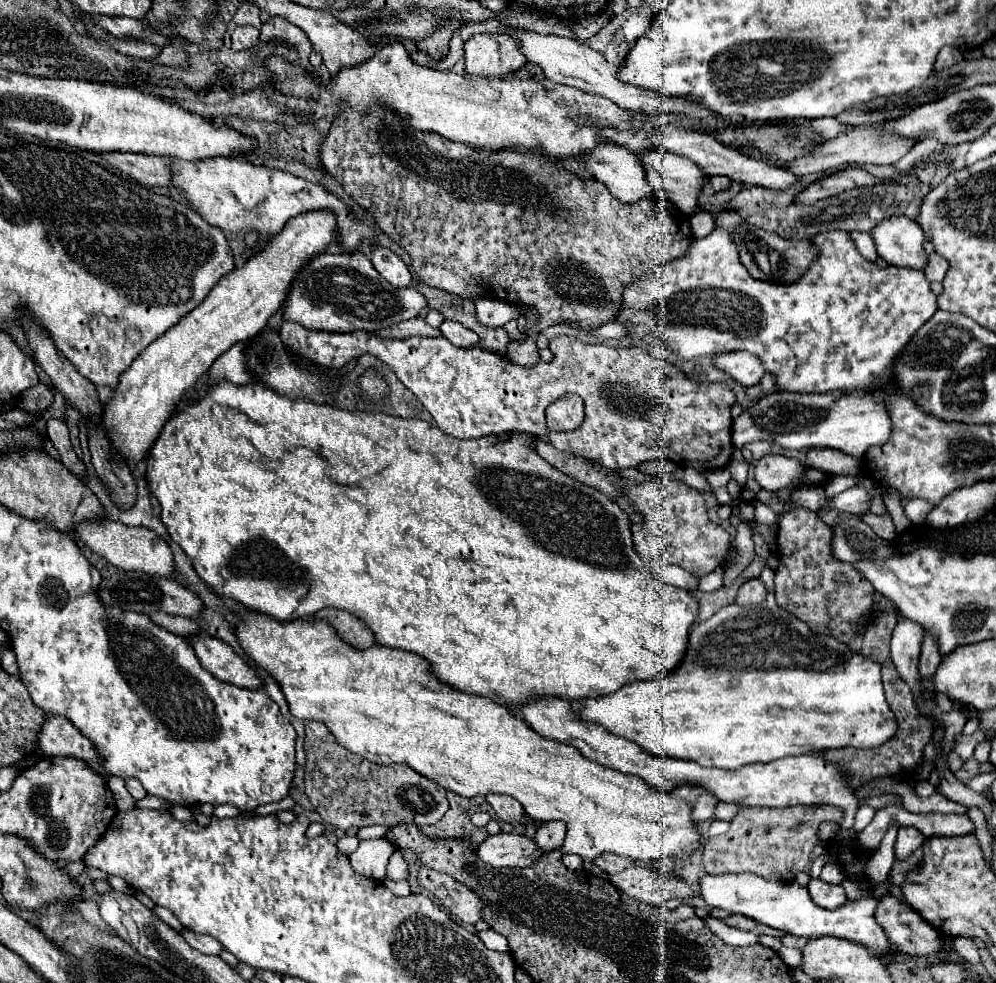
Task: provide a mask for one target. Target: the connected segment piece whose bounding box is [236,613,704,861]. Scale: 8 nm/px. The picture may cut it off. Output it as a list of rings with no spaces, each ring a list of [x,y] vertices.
[[[262,613],[238,615],[236,635],[242,649],[256,661],[256,665],[266,669],[280,683],[294,717],[302,721],[322,721],[340,745],[372,763],[406,763],[414,771],[428,779],[436,779],[444,789],[462,797],[504,793],[518,799],[532,819],[564,821],[568,825],[568,835],[560,847],[562,853],[576,853],[590,861],[608,851],[630,857],[632,861],[660,861],[668,857],[684,859],[696,853],[704,841],[686,799],[650,787],[636,775],[590,761],[580,755],[576,747],[542,737],[504,705],[486,697],[462,693],[434,677],[430,663],[420,655],[382,645],[358,651],[348,643],[342,643],[342,639],[338,639],[338,635],[334,635],[334,631],[330,631],[322,621],[282,623]]]

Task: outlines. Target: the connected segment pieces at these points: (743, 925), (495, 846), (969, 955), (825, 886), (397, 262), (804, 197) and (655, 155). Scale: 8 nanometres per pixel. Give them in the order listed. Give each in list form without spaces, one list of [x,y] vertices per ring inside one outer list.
[[[730,915],[730,917],[726,919],[726,923],[728,923],[730,927],[734,927],[734,929],[748,929],[748,931],[754,931],[754,929],[756,929],[756,923],[754,923],[754,921],[748,921],[748,919],[742,917],[742,915]]]
[[[498,833],[498,835],[490,835],[486,837],[476,851],[478,859],[482,859],[484,863],[492,865],[492,867],[526,867],[530,865],[534,859],[538,859],[538,847],[534,847],[534,841],[524,837],[524,835],[516,835],[516,833]]]
[[[958,937],[958,939],[954,939],[954,947],[956,947],[956,953],[960,957],[964,957],[968,963],[980,963],[980,953],[978,953],[974,939]]]
[[[810,877],[808,881],[808,891],[810,891],[810,897],[812,901],[822,907],[822,909],[838,909],[842,907],[848,897],[846,897],[846,891],[842,891],[842,885],[830,885],[830,883],[824,883],[822,879],[814,879]]]
[[[374,247],[370,261],[374,265],[374,269],[386,279],[390,281],[394,287],[406,287],[412,285],[412,275],[406,267],[406,263],[388,247]]]
[[[848,167],[848,169],[842,169],[830,177],[824,177],[816,183],[812,183],[808,189],[804,189],[798,197],[796,197],[796,205],[812,205],[820,199],[826,199],[826,197],[834,197],[834,195],[840,195],[848,189],[854,189],[854,187],[866,187],[866,185],[878,185],[878,183],[884,183],[886,179],[880,179],[880,177],[874,177],[870,175],[866,169],[862,167]]]
[[[650,151],[650,155],[638,155],[642,159],[642,165],[646,167],[648,173],[648,181],[652,185],[654,191],[664,191],[668,195],[670,201],[676,203],[676,207],[680,211],[684,211],[686,215],[694,215],[696,207],[698,207],[698,195],[704,187],[704,183],[708,181],[708,175],[696,167],[694,161],[690,161],[688,157],[676,155],[676,153],[666,153],[662,155],[660,151]]]

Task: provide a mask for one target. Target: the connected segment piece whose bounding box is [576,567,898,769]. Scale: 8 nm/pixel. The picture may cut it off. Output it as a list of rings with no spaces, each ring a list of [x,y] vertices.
[[[764,567],[760,579],[766,585],[764,603],[750,607],[730,603],[708,621],[694,625],[686,659],[678,669],[652,681],[626,683],[604,697],[578,701],[580,717],[638,743],[652,755],[688,759],[702,767],[720,769],[840,747],[872,749],[884,745],[898,725],[884,697],[880,663],[850,651],[844,641],[832,635],[812,633],[804,621],[784,611],[774,599],[774,571],[770,567]]]

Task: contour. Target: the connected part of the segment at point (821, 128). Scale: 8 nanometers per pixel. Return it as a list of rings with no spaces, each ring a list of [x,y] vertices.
[[[826,117],[826,119],[814,119],[810,125],[812,125],[812,129],[814,129],[816,133],[820,133],[822,141],[834,139],[834,137],[838,137],[840,133],[846,133],[848,129],[852,129],[852,127],[844,127],[842,123],[838,123],[838,121],[832,119],[832,117]]]

